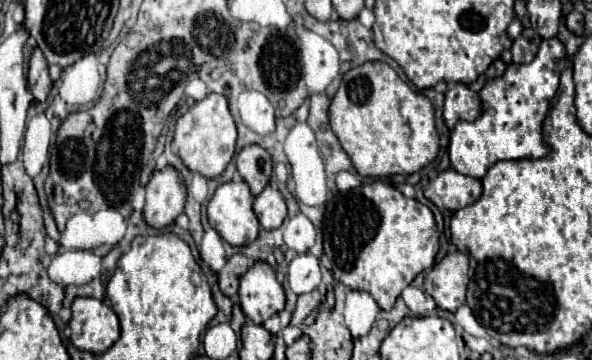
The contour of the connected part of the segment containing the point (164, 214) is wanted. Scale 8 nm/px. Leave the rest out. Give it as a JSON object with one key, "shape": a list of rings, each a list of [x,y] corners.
{"shape":[[[173,167],[153,173],[147,183],[147,197],[143,209],[145,223],[153,229],[163,229],[171,225],[177,215],[183,213],[185,197],[187,189],[183,185],[181,175]]]}

